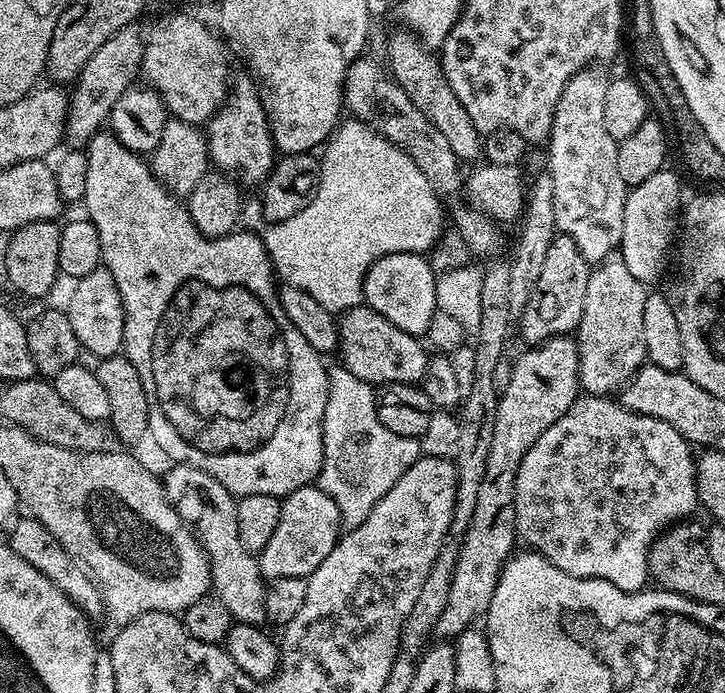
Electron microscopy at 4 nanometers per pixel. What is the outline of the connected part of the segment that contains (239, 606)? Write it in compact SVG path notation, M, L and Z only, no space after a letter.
M173 463L171 467L172 469L165 476L162 476L164 497L184 520L184 523L192 529L196 541L200 544L200 549L208 557L208 569L212 575L211 591L216 599L222 602L222 606L226 606L226 610L230 610L233 621L242 624L263 625L268 620L266 606L264 605L266 582L260 573L259 559L253 553L248 552L246 546L242 546L242 538L238 538L237 497L228 492L226 486L222 486L222 482L218 482L210 474L206 474L194 466Z

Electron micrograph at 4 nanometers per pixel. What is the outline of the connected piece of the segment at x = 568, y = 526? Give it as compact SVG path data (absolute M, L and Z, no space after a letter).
M581 395L572 403L570 410L566 410L566 414L562 414L562 418L558 418L558 422L554 422L554 426L542 430L538 442L534 442L534 446L530 446L530 450L526 450L526 458L522 458L522 462L518 466L518 474L514 482L514 502L512 503L516 519L516 535L523 543L524 540L528 543L525 545L531 551L545 556L555 568L566 574L581 576L587 580L605 580L618 586L618 590L623 592L645 591L647 584L644 583L649 583L650 580L648 551L652 549L661 534L667 533L673 526L687 521L684 519L695 508L698 508L700 495L696 489L697 457L692 456L692 452L694 452L693 445L689 444L686 438L682 438L682 434L678 434L678 430L674 430L674 426L670 426L670 422L662 422L662 418L650 418L646 414L631 412L623 404L606 396Z

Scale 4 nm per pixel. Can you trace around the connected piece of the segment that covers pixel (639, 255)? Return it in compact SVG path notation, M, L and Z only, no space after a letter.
M669 170L650 174L646 182L635 185L626 198L626 214L622 218L622 238L618 249L619 259L624 261L626 270L634 274L645 286L652 283L664 272L664 259L668 247L673 247L678 232L678 213L682 208L680 180Z

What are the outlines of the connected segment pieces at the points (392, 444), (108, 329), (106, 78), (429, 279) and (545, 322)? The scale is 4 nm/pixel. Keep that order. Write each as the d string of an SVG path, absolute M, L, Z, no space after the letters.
M342 366L329 371L328 405L324 415L324 465L320 467L318 487L334 500L334 506L340 511L340 523L348 530L366 522L374 505L422 455L417 437L399 436L382 426L377 403L373 385L354 378L354 374Z
M99 266L71 286L72 297L68 300L66 311L70 326L74 326L74 334L78 334L81 349L95 358L117 355L124 347L124 303L114 282L114 274L110 274L108 268Z
M130 23L110 42L94 53L94 58L86 62L84 69L80 71L74 87L68 97L68 117L64 123L63 143L72 150L87 149L88 143L101 131L102 126L107 125L110 110L114 110L114 102L122 98L127 88L133 87L140 71L140 54L142 51L142 32L136 29L135 23Z
M391 252L375 260L364 278L363 303L373 308L386 322L394 322L398 330L420 338L425 335L438 311L436 307L436 278L431 263L419 252Z
M556 234L549 243L546 258L543 259L542 274L538 274L536 289L532 291L527 304L518 316L518 332L528 346L545 344L556 336L575 333L582 322L582 306L586 306L586 286L590 265L582 250L574 246L568 236Z

